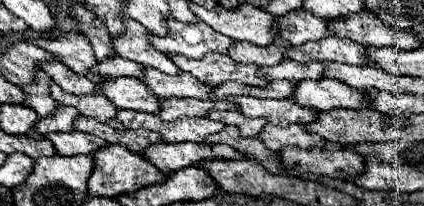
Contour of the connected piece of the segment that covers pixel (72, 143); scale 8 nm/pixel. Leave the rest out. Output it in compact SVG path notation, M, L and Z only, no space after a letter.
M66 132L66 134L52 134L46 136L50 142L54 142L58 154L62 156L78 156L78 154L88 154L92 156L100 148L108 146L108 142L100 140L98 136L86 134L86 132Z

